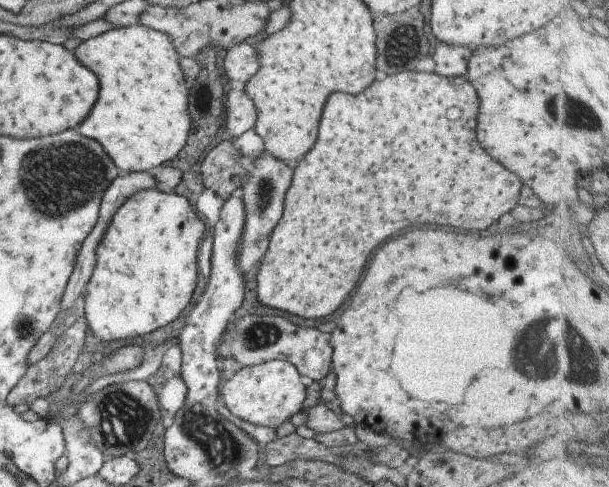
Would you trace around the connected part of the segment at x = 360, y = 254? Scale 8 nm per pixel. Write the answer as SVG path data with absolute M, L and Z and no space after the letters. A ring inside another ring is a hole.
M401 71L394 75L387 74L388 77L380 81L372 81L362 93L358 95L346 95L346 93L330 93L322 117L318 123L318 139L314 147L304 154L302 161L295 165L291 175L290 187L283 197L283 213L277 224L274 226L272 235L267 239L267 248L263 253L263 261L259 265L256 274L256 293L260 304L268 305L278 311L286 311L290 315L298 315L304 319L320 319L330 315L336 307L342 305L342 301L348 297L348 293L354 289L356 281L360 279L362 267L374 247L378 247L382 241L388 237L400 233L408 225L424 225L424 223L434 223L434 225L450 225L458 229L466 229L477 233L484 233L482 229L492 228L501 215L508 213L518 199L520 193L520 181L514 173L506 171L502 165L498 165L492 157L488 157L480 145L474 139L474 119L478 115L478 97L468 81L462 77L442 77L437 73L420 73L420 71Z

